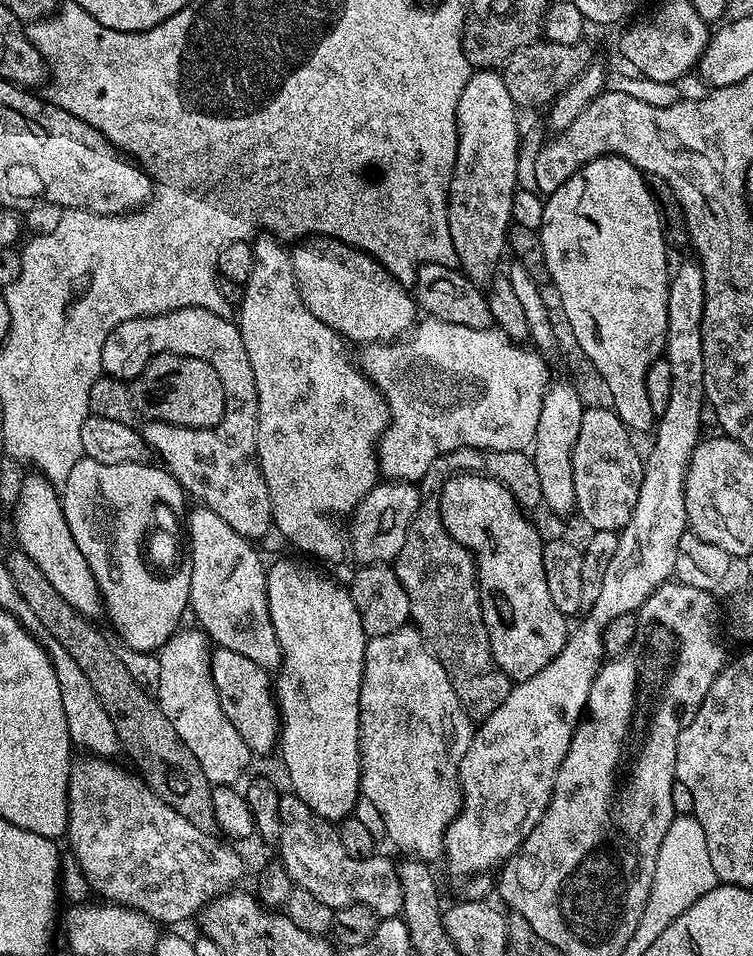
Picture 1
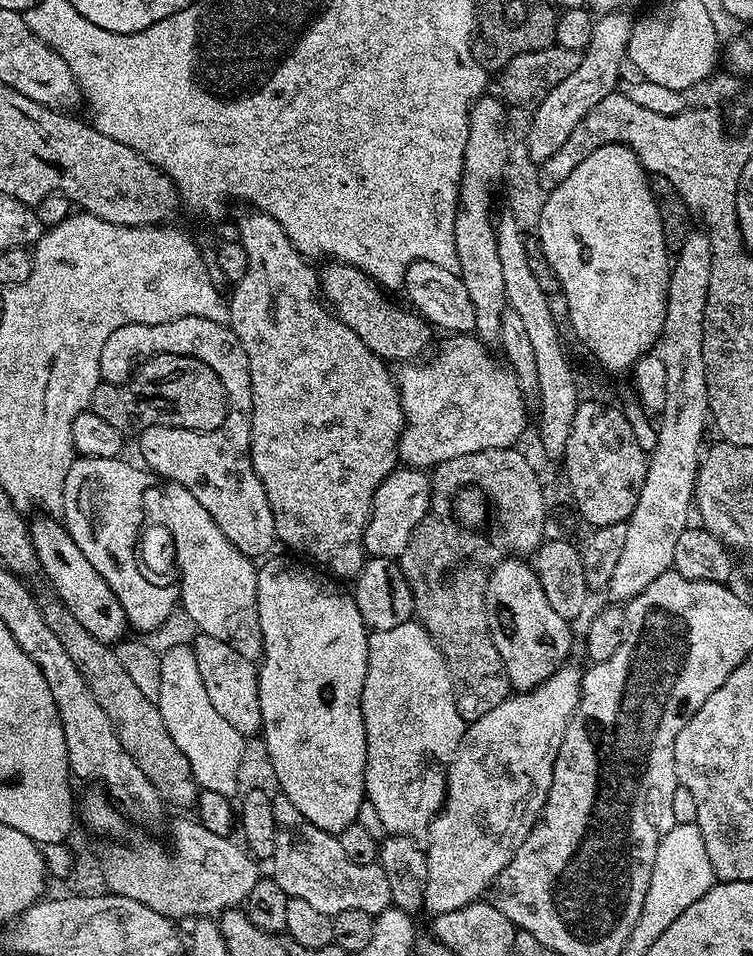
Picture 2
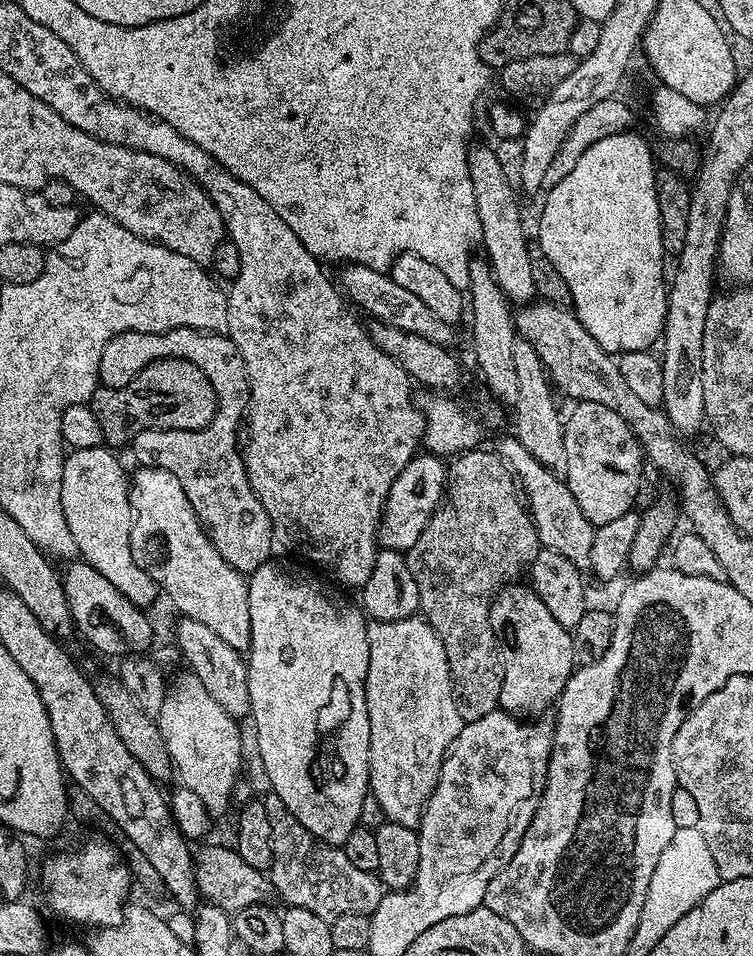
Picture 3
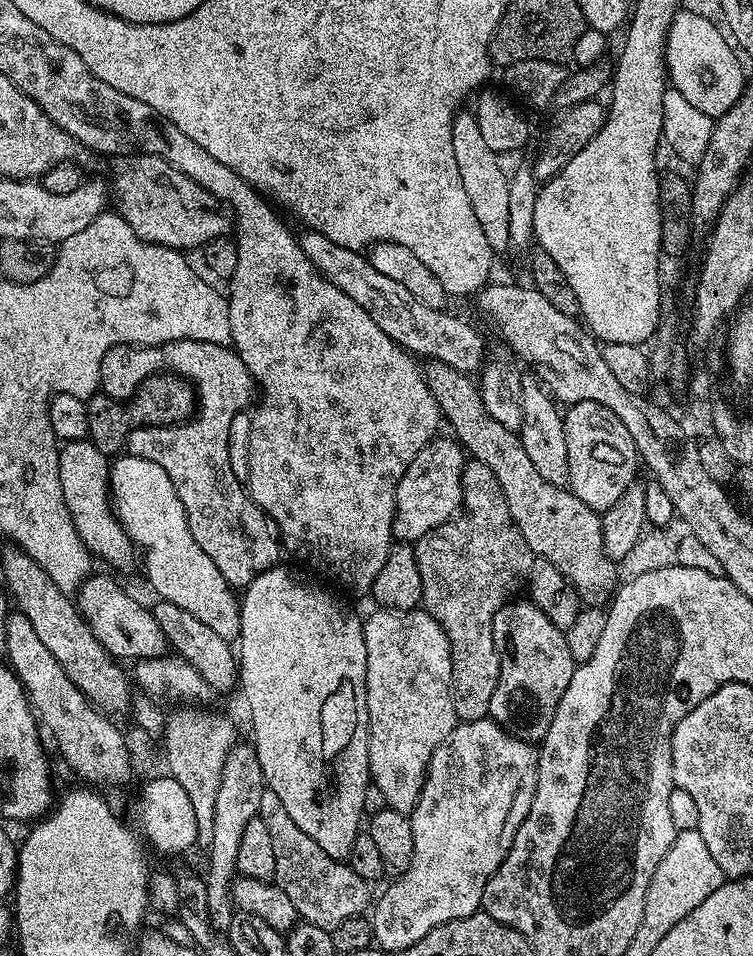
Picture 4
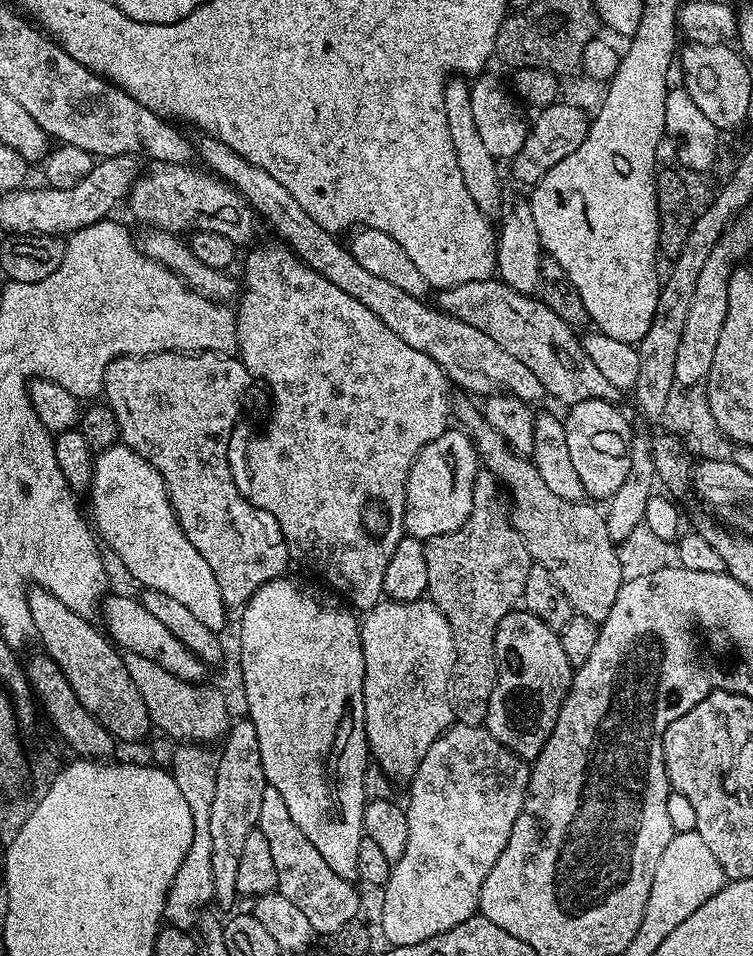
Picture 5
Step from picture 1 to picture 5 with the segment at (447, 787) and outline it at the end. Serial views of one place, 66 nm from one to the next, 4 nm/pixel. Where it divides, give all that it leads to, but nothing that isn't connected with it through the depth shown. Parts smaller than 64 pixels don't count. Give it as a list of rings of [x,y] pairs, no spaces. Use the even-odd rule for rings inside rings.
[[[425,598],[414,602],[381,599],[360,620],[364,655],[364,725],[371,759],[393,782],[411,781],[426,750],[452,727],[450,681],[456,647],[450,622]]]

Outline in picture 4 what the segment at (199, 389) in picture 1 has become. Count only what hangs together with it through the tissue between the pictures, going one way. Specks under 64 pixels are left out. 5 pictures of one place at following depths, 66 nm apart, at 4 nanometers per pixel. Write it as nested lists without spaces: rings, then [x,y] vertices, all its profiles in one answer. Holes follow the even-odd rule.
[[[157,374],[140,383],[140,389],[127,402],[97,394],[87,401],[88,434],[98,450],[112,458],[127,445],[128,435],[145,426],[180,426],[191,421],[198,411],[196,389],[179,374]]]

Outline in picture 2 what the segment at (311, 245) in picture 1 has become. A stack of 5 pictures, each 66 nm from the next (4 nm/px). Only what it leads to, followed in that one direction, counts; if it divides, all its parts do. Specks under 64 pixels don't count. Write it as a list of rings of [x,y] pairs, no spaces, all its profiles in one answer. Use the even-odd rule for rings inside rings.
[[[325,264],[328,265],[318,272],[323,299],[336,317],[346,322],[346,326],[350,326],[350,330],[354,330],[354,334],[366,342],[375,356],[385,362],[412,362],[425,355],[423,352],[427,350],[434,332],[423,316],[412,310],[403,312],[394,301],[388,300],[389,293],[385,289],[352,264]]]

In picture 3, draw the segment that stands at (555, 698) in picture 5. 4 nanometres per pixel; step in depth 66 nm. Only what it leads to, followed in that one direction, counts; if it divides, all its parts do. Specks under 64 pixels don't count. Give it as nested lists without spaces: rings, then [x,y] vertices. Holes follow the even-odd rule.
[[[512,582],[496,593],[495,600],[490,606],[490,622],[492,629],[496,631],[496,639],[502,645],[504,658],[504,689],[500,695],[499,707],[513,716],[521,718],[536,718],[548,707],[555,705],[569,678],[571,678],[576,655],[572,645],[572,633],[562,626],[562,622],[554,619],[554,614],[546,610],[546,602],[538,598],[538,594],[527,583]]]

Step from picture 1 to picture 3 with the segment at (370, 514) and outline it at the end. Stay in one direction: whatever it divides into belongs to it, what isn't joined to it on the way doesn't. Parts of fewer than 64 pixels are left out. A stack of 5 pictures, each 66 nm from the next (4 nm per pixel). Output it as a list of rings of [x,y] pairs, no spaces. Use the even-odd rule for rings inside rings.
[[[431,454],[413,456],[406,470],[402,470],[398,478],[394,478],[394,486],[390,486],[390,494],[384,503],[384,513],[380,516],[379,547],[407,553],[414,546],[414,542],[418,542],[418,534],[426,530],[430,518],[440,507],[447,482],[448,468],[441,457]]]

